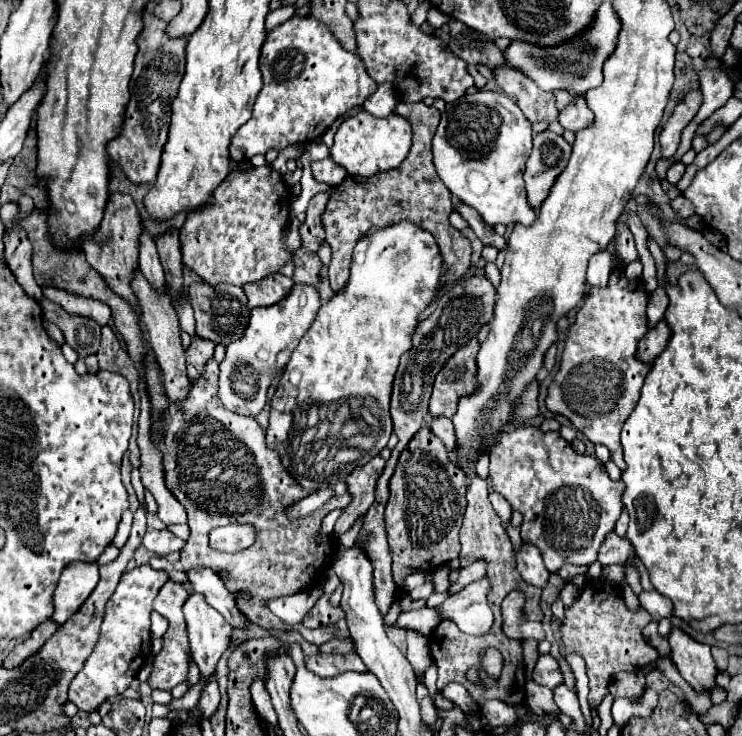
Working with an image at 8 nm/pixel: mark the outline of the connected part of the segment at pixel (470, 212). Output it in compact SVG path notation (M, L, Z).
M460 201L460 203L454 207L454 211L458 211L458 213L468 221L470 229L476 233L476 237L478 237L484 245L494 245L496 249L504 249L504 247L506 247L506 239L504 239L502 235L498 235L498 233L494 231L494 227L490 227L488 223L484 223L484 221L480 219L478 211L474 211L474 207L468 207L466 203Z

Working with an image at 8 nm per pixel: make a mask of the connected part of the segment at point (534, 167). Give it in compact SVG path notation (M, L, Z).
M546 129L534 135L534 149L526 161L526 171L524 171L528 203L534 209L538 209L544 203L554 179L566 167L570 153L572 145L554 131Z

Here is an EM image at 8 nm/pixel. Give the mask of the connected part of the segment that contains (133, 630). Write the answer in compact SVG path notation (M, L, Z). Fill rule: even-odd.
M148 563L126 571L118 583L116 593L110 597L100 627L98 643L92 655L86 659L82 671L72 679L68 689L68 699L82 711L98 709L106 699L124 693L132 677L148 661L150 655L150 613L152 601L160 587L168 581L164 571L152 569Z

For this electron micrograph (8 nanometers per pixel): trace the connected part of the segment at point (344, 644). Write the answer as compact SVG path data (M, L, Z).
M330 639L328 643L320 645L320 653L340 653L348 654L349 652L355 652L352 644L352 640L348 639Z

